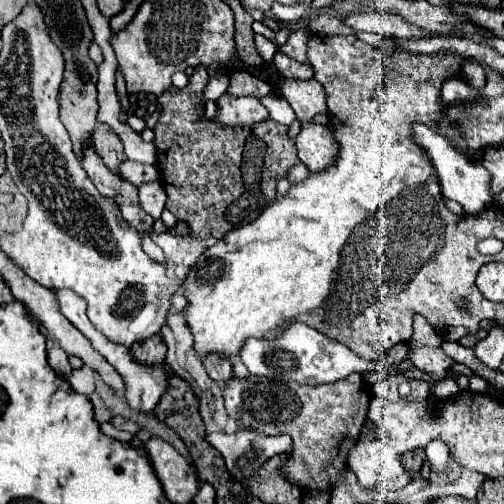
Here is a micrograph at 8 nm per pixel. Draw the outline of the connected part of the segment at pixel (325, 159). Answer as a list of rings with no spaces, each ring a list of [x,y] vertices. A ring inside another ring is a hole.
[[[303,123],[301,133],[295,137],[295,145],[297,145],[297,157],[311,171],[321,171],[327,165],[331,165],[331,159],[335,159],[339,151],[331,131],[323,125],[313,123]]]

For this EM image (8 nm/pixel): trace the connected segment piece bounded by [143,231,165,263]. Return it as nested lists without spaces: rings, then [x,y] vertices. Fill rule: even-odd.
[[[145,231],[143,233],[143,251],[149,255],[149,257],[153,257],[153,259],[157,259],[157,261],[165,261],[165,255],[163,255],[163,251],[159,249],[159,245],[155,245],[153,241],[151,241],[151,237],[149,237],[149,233],[151,231]]]

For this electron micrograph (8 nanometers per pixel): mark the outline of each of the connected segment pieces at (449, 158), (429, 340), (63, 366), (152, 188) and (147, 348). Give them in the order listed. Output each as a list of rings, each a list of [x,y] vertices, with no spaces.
[[[413,125],[413,137],[415,141],[425,149],[425,153],[431,157],[433,167],[437,169],[441,191],[447,199],[455,199],[457,203],[463,205],[465,213],[477,213],[487,209],[493,203],[493,193],[491,193],[491,175],[489,171],[475,159],[467,159],[449,145],[447,139],[439,137],[433,129],[425,129],[425,125]]]
[[[415,315],[415,325],[413,325],[413,337],[409,341],[409,347],[411,349],[417,349],[417,347],[423,347],[423,345],[441,345],[441,333],[437,329],[433,329],[425,317],[421,315]]]
[[[59,347],[51,349],[51,351],[49,351],[49,363],[53,365],[53,369],[55,369],[59,375],[63,375],[63,377],[71,375],[71,365],[69,365],[67,355],[63,355],[63,349],[59,349]]]
[[[147,181],[147,183],[139,185],[139,203],[149,215],[153,215],[153,219],[161,217],[165,199],[167,199],[167,193],[165,193],[161,181]]]
[[[161,333],[145,339],[145,341],[137,341],[131,345],[131,353],[137,361],[145,361],[145,365],[159,365],[165,359],[167,353],[167,345],[161,337]]]

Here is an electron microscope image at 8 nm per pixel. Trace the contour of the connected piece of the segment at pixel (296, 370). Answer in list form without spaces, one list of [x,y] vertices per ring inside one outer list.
[[[301,321],[289,323],[289,327],[277,333],[275,339],[263,339],[263,337],[247,339],[239,351],[239,357],[253,375],[269,377],[269,379],[283,379],[283,381],[299,381],[305,385],[333,383],[333,381],[347,377],[349,373],[365,373],[365,371],[381,369],[379,361],[359,359],[343,343],[323,337],[323,333],[319,333],[317,329]]]

